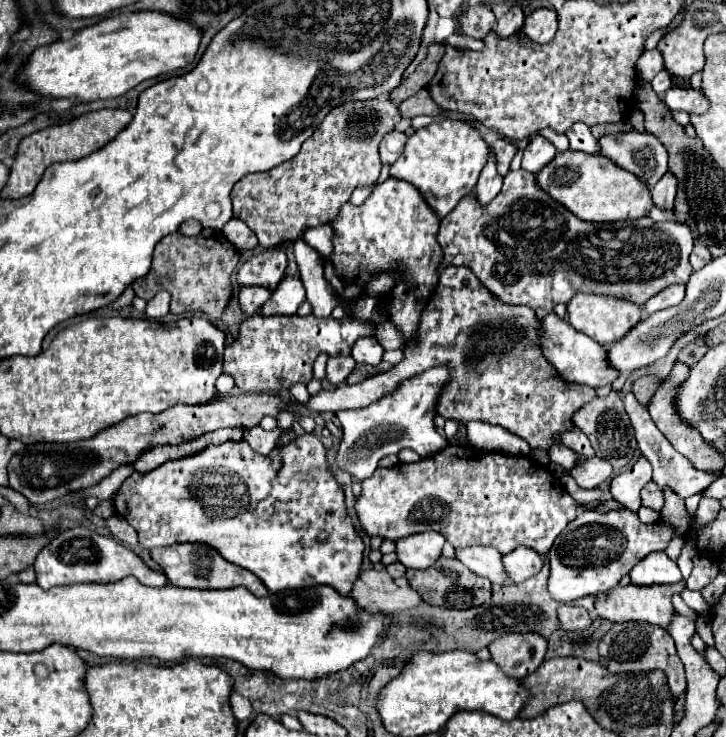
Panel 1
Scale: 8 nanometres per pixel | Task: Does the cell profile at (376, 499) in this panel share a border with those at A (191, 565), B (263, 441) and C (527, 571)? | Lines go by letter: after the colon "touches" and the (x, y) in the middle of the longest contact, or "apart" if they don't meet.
A: apart
B: apart
C: touches (528, 548)

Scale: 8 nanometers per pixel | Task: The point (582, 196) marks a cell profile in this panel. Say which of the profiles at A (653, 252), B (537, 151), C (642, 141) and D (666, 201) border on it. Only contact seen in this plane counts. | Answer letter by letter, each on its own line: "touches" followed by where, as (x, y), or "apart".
A: touches (576, 215)
B: touches (547, 163)
C: touches (627, 170)
D: touches (651, 197)

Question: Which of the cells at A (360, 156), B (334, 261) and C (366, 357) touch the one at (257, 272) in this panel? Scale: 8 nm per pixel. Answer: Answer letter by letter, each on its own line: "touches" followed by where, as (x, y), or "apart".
A: touches (273, 247)
B: apart
C: apart

